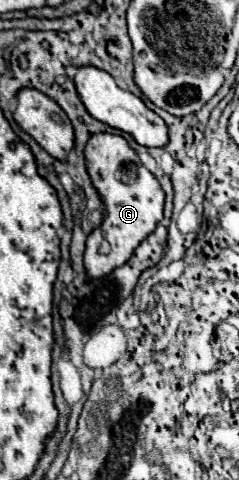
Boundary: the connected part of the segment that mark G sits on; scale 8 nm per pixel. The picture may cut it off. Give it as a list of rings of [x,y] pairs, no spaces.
[[[94,134],[86,144],[88,174],[94,188],[100,192],[106,204],[106,220],[86,240],[84,266],[88,276],[102,278],[114,268],[122,266],[136,246],[158,226],[164,210],[164,190],[156,176],[140,162],[138,154],[128,146],[120,134]]]

